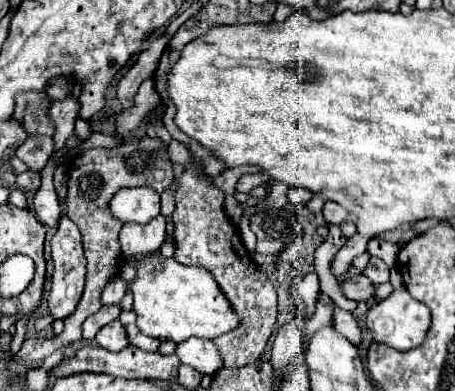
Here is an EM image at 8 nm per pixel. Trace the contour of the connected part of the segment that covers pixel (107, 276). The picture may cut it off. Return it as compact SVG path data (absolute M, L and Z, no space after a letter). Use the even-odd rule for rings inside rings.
M145 136L141 142L121 144L113 150L113 154L109 154L109 150L105 148L85 150L67 162L67 174L67 216L79 226L83 234L83 248L87 256L87 284L77 310L65 318L65 330L57 336L61 344L73 344L81 340L81 322L85 322L89 314L101 310L101 292L119 274L121 248L118 234L123 223L110 214L109 202L113 194L121 188L131 186L149 186L157 192L163 192L175 180L167 144L159 138L149 136Z

